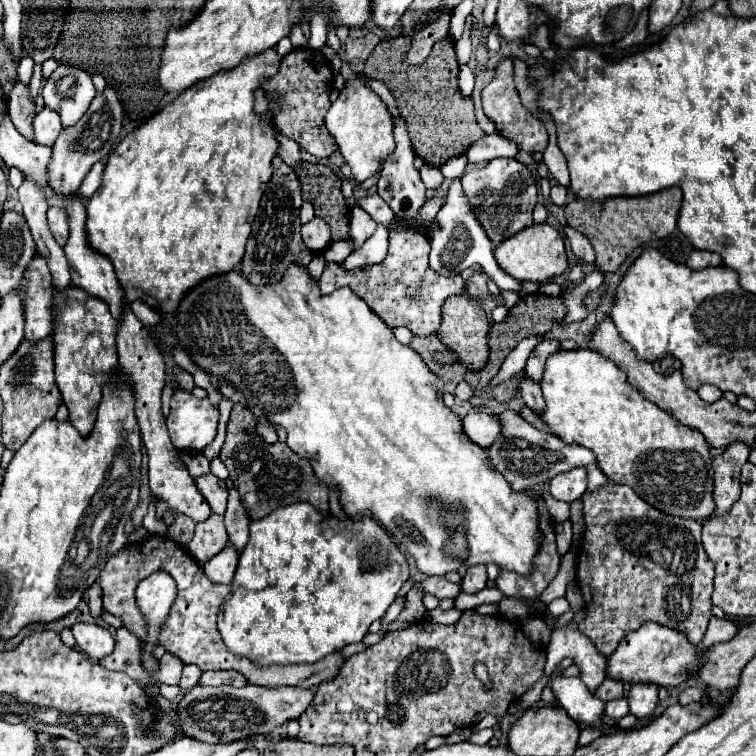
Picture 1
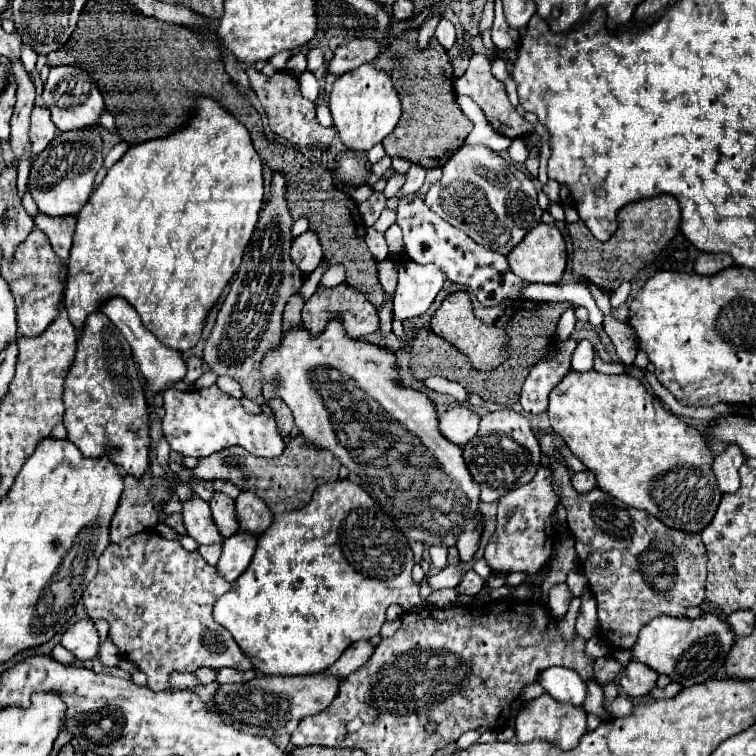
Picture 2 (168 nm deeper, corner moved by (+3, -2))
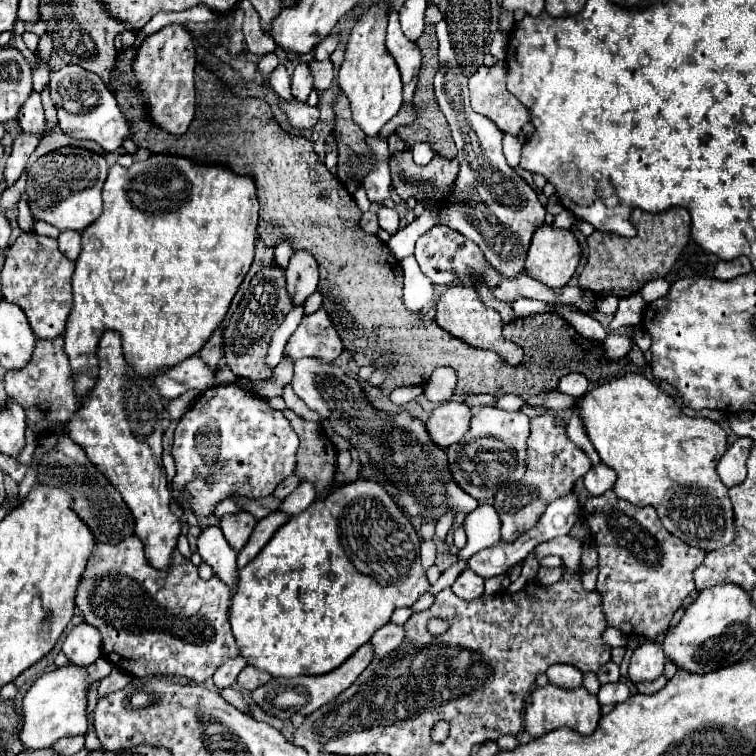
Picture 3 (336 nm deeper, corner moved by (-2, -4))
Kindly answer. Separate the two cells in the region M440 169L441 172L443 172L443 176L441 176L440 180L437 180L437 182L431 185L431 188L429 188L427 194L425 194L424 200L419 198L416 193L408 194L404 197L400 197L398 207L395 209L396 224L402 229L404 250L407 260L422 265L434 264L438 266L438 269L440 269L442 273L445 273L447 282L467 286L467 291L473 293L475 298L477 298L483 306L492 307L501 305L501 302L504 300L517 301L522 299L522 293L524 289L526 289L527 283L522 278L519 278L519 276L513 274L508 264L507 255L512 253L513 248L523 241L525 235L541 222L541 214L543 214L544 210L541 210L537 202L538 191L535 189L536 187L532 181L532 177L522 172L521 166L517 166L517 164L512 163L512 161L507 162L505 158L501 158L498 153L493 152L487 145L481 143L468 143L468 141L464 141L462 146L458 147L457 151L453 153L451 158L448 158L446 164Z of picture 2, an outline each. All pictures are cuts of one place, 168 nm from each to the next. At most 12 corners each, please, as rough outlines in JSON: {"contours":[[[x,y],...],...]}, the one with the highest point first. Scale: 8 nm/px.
{"contours":[[[464,141],[424,204],[507,257],[541,222],[521,166]],[[416,193],[395,211],[407,260],[438,266],[486,307],[523,298],[505,255]]]}

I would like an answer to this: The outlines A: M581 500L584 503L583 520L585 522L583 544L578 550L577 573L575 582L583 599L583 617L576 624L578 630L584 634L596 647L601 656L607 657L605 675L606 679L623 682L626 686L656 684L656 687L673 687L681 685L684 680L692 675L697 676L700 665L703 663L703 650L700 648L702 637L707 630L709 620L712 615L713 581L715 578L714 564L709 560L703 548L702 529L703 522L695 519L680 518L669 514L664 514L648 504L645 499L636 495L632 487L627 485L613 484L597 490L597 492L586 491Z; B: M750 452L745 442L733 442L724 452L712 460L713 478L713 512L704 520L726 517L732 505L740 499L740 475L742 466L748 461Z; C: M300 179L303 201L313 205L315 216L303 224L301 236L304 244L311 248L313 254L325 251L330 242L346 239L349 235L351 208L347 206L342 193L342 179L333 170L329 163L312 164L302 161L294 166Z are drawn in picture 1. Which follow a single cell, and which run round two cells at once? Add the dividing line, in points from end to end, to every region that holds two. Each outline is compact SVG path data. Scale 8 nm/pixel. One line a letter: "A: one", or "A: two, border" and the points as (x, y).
A: two, border (699, 646), (693, 645), (678, 631), (657, 622), (647, 622), (628, 632), (607, 657)
B: one
C: two, border (315, 216), (318, 215), (328, 224), (332, 240)

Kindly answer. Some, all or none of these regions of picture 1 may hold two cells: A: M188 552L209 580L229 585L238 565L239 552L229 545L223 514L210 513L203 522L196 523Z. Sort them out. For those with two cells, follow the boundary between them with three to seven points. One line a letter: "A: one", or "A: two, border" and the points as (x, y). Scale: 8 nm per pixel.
A: two, border (229, 545), (226, 545), (201, 566)

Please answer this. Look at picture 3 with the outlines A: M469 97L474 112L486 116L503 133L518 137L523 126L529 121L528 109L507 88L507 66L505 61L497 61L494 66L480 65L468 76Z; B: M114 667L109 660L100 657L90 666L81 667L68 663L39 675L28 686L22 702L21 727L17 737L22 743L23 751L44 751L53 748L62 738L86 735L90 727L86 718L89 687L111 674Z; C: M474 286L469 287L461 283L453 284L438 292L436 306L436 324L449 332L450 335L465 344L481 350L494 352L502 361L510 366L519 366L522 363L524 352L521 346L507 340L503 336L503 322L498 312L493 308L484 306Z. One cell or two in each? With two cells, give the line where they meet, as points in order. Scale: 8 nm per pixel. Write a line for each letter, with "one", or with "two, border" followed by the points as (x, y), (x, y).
A: one
B: one
C: one

